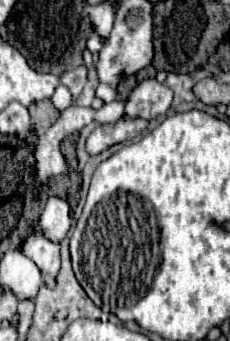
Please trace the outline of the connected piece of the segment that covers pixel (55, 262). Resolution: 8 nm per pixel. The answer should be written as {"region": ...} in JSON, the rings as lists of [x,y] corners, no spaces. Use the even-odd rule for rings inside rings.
{"region":[[[28,237],[22,245],[22,251],[26,257],[30,257],[40,269],[42,269],[42,275],[46,279],[46,283],[52,287],[54,285],[54,275],[60,267],[60,245],[58,243],[50,243],[48,239],[44,237]]]}

